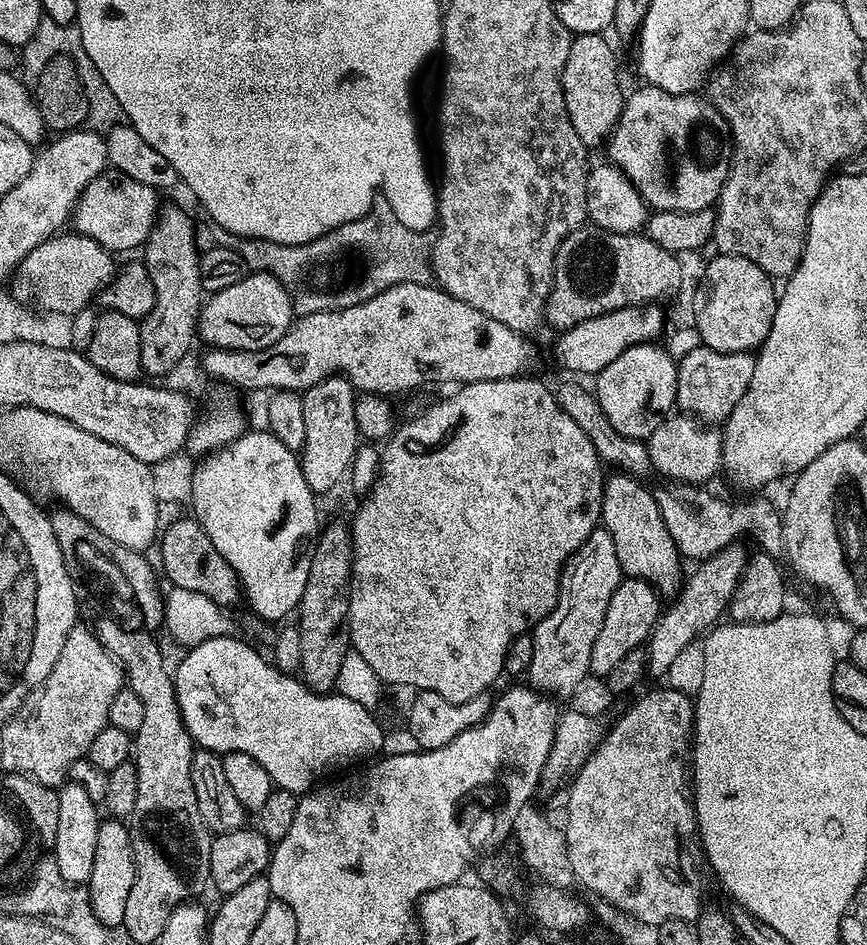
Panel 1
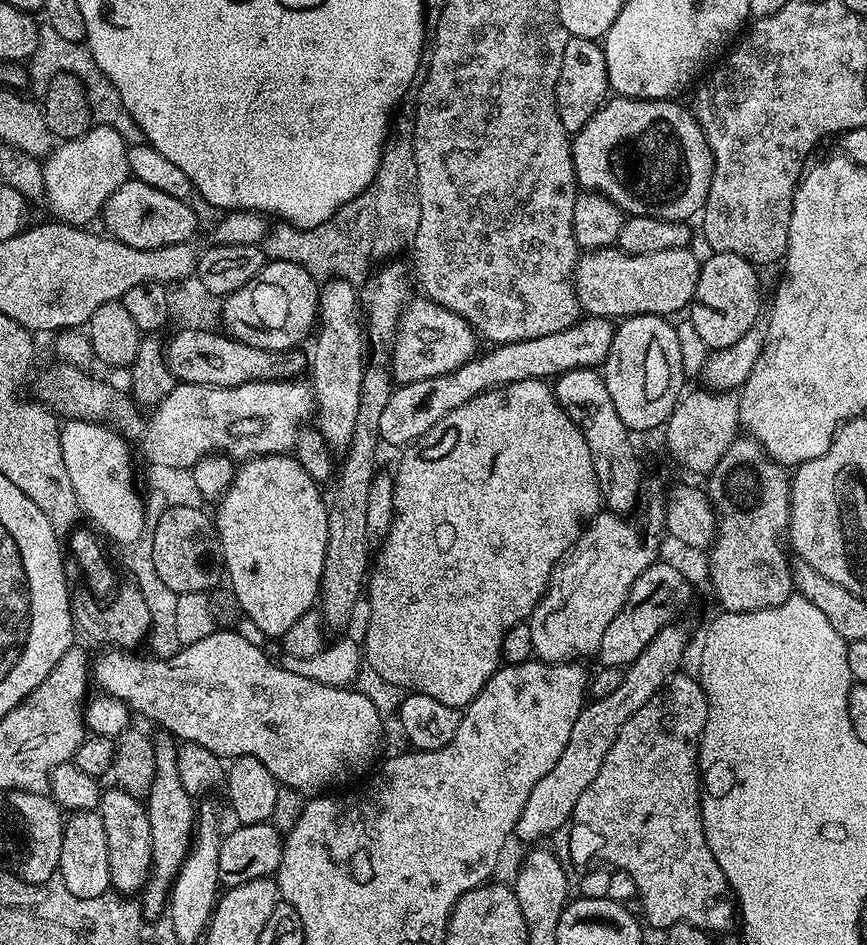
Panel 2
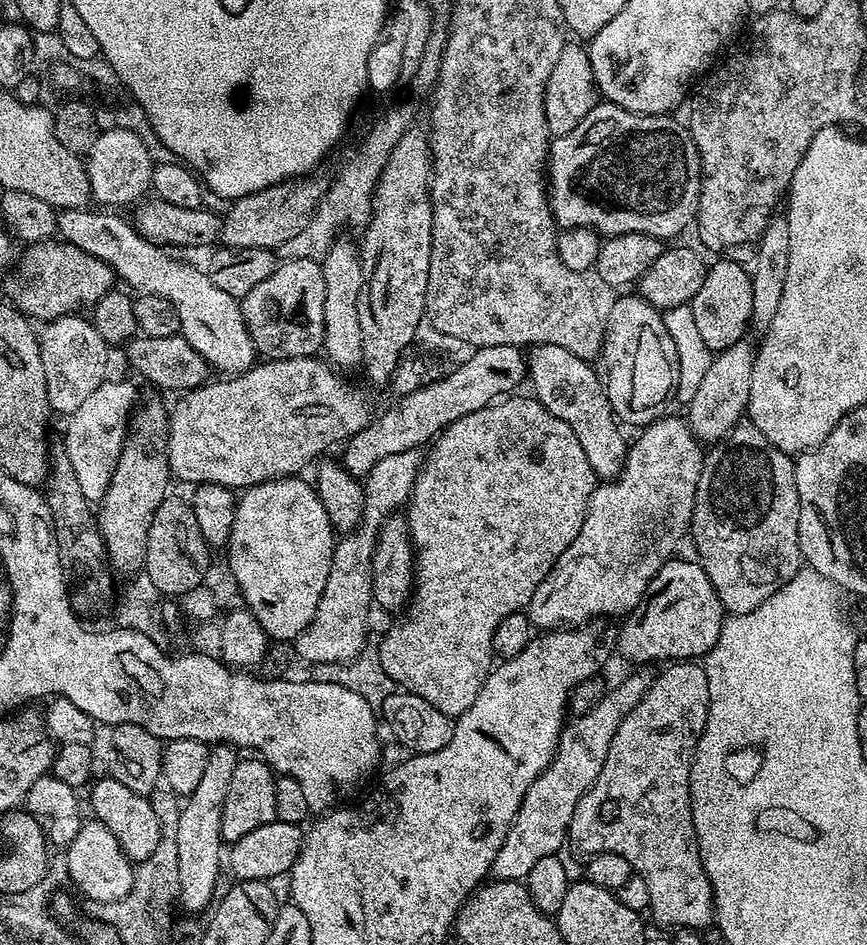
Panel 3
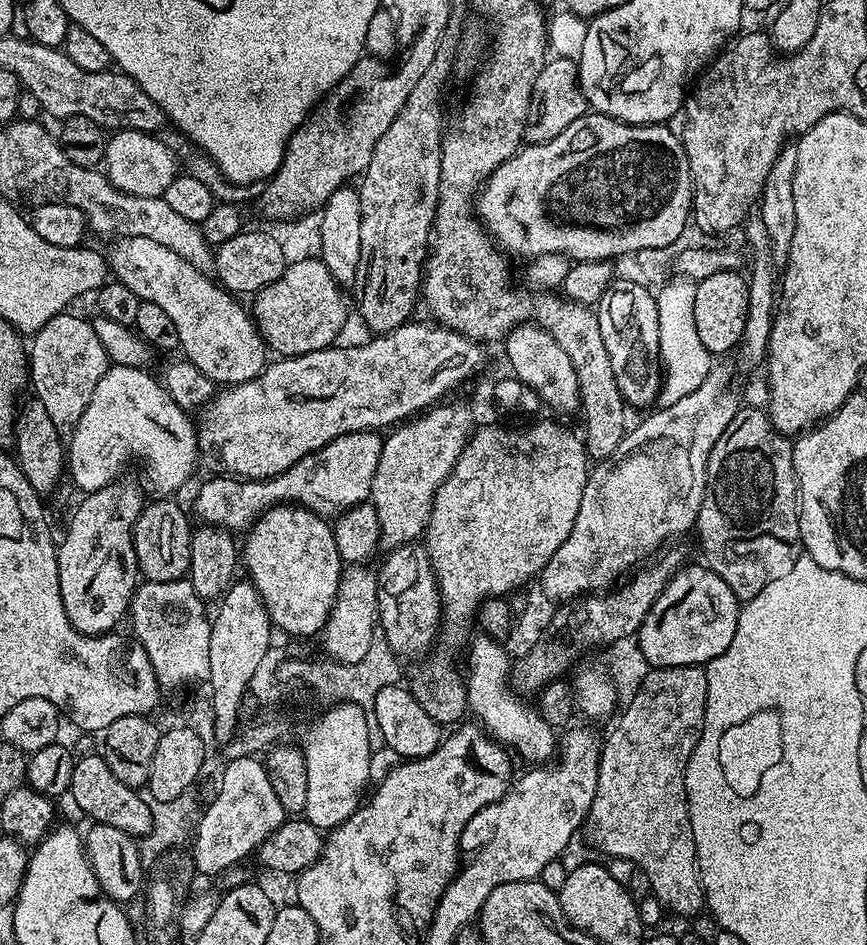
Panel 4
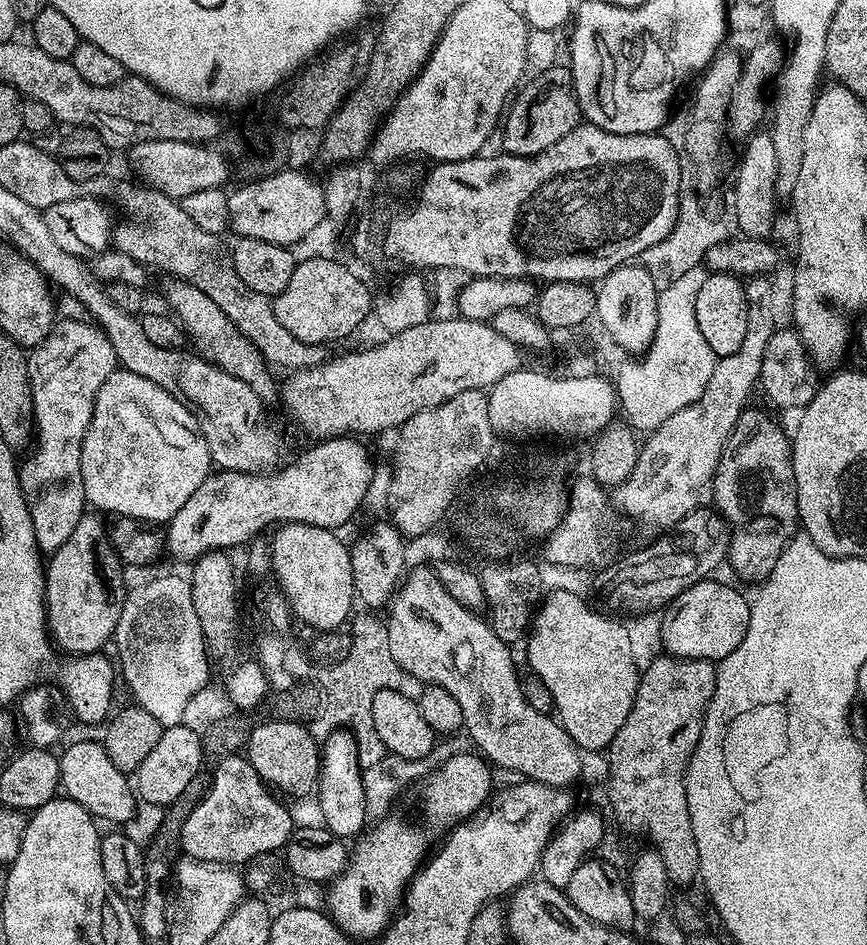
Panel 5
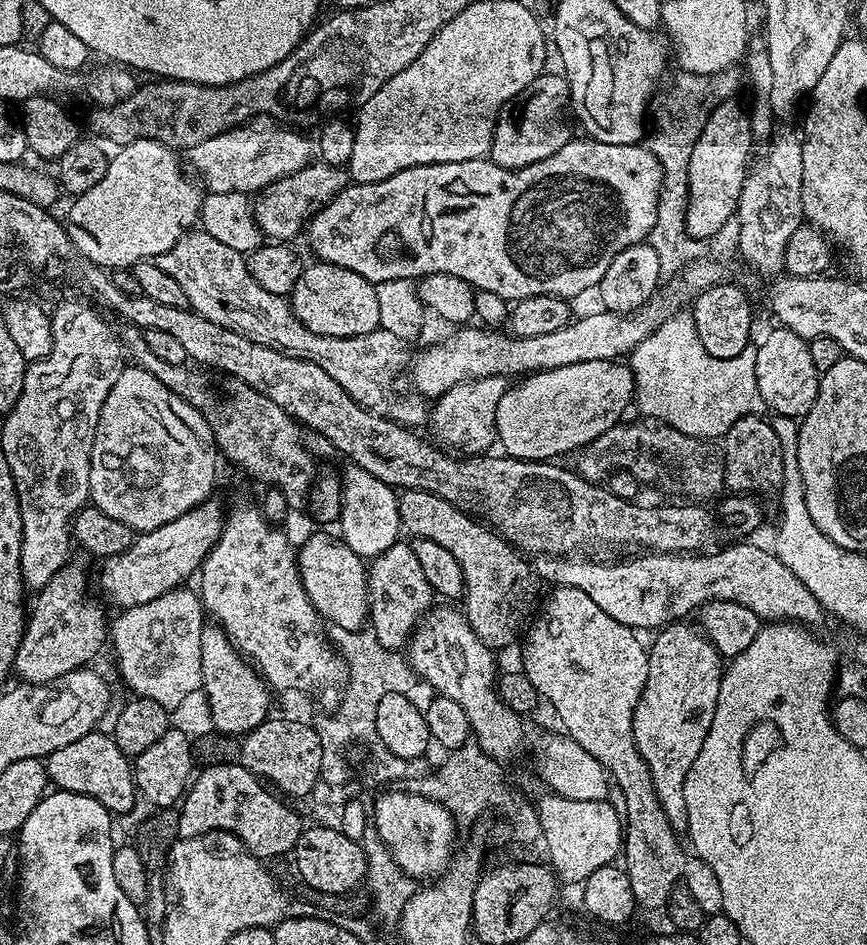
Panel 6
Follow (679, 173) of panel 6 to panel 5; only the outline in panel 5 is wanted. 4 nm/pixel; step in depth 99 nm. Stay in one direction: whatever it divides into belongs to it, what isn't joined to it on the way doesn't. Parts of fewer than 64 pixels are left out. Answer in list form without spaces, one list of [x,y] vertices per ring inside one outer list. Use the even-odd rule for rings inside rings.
[[[732,186],[726,188],[720,206],[721,214],[718,215],[710,210],[707,211],[701,200],[688,191],[688,188],[681,191],[679,214],[675,220],[674,230],[657,245],[644,250],[638,257],[641,265],[646,268],[654,280],[654,286],[658,292],[670,286],[675,279],[682,278],[687,271],[699,267],[704,261],[706,252],[712,246],[731,239],[732,234],[729,232],[737,224],[735,195],[736,192]]]

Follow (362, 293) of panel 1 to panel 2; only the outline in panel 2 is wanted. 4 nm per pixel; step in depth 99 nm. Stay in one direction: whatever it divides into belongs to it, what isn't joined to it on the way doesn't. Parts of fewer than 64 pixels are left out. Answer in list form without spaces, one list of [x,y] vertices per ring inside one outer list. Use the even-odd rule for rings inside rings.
[[[401,111],[392,122],[390,137],[384,145],[379,168],[366,190],[349,197],[338,211],[318,226],[295,229],[280,224],[265,236],[262,247],[268,260],[294,262],[302,266],[317,280],[334,277],[358,284],[364,280],[364,266],[368,260],[362,256],[381,256],[383,261],[391,259],[396,252],[407,247],[409,238],[415,235],[419,215],[410,210],[417,209],[416,163],[413,154],[413,126],[415,115]],[[358,256],[360,262],[354,262]],[[348,258],[348,260],[346,260]],[[344,260],[344,262],[342,262]]]

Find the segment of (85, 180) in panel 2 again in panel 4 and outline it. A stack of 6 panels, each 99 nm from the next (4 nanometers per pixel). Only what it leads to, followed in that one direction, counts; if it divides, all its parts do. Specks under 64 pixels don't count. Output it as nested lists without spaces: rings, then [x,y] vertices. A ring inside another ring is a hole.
[[[122,128],[113,131],[104,145],[102,171],[118,190],[135,196],[163,197],[166,186],[178,174],[178,161],[159,135]]]

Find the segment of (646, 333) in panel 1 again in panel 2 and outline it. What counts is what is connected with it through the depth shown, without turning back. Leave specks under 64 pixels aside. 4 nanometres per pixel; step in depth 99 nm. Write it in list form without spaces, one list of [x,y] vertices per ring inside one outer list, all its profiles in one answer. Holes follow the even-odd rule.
[[[588,316],[578,320],[574,327],[541,336],[532,335],[522,342],[489,347],[489,352],[481,351],[470,362],[450,374],[438,374],[438,378],[422,378],[418,382],[393,387],[390,398],[382,409],[381,441],[385,445],[410,445],[422,438],[422,434],[429,432],[435,424],[442,422],[442,418],[446,418],[450,410],[466,406],[470,398],[487,392],[490,388],[501,388],[503,384],[527,380],[547,381],[575,368],[599,369],[610,354],[615,333],[611,319]]]

